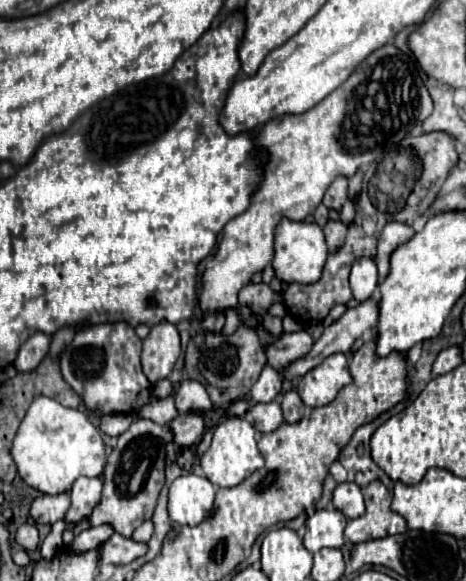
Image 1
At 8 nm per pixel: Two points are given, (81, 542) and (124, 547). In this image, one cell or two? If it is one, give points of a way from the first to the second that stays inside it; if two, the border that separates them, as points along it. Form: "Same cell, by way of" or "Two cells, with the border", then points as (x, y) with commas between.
Two cells, with the border (100, 549), (100, 545), (103, 544), (103, 542), (106, 542), (115, 532)

